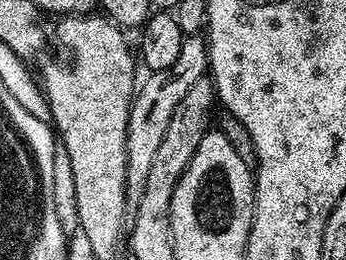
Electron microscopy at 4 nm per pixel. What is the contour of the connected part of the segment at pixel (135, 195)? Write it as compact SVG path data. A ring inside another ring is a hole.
M186 35L181 42L179 58L167 66L167 70L149 72L146 80L140 81L136 89L133 105L129 111L129 129L127 132L127 174L125 175L125 199L135 206L143 194L143 186L147 182L147 173L151 170L151 161L163 143L163 134L167 134L167 125L171 122L171 114L175 114L175 106L183 102L187 90L199 78L207 75L209 70L209 46L204 35Z

